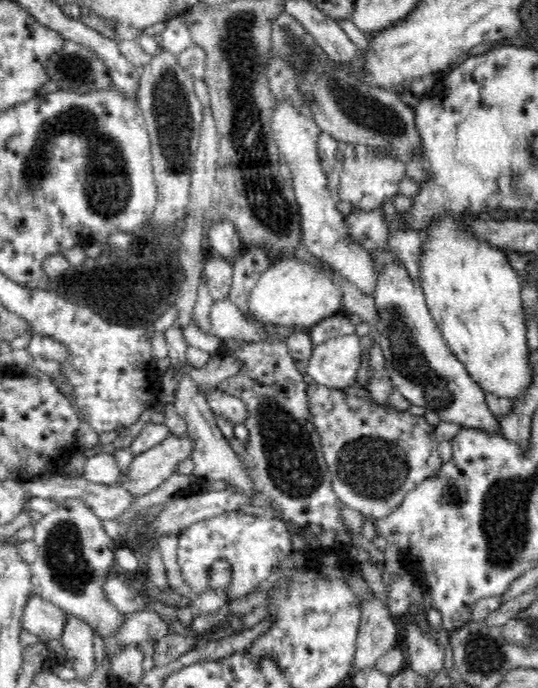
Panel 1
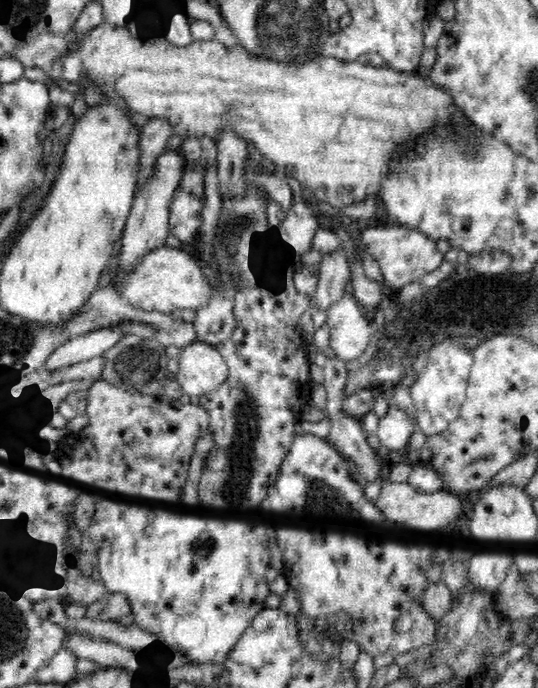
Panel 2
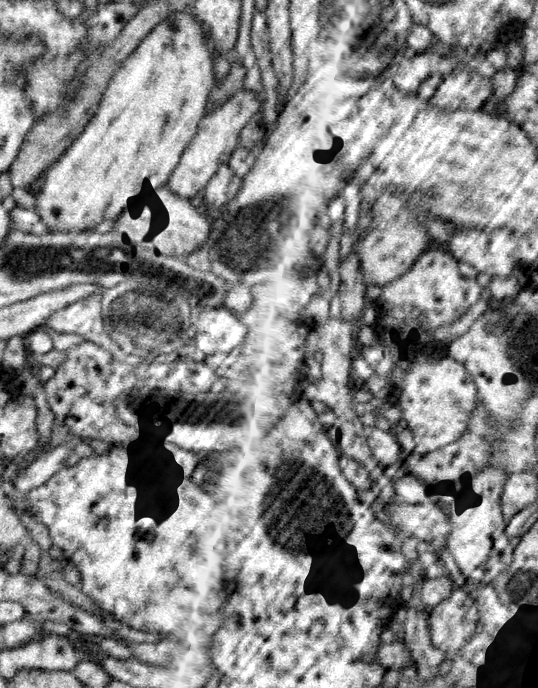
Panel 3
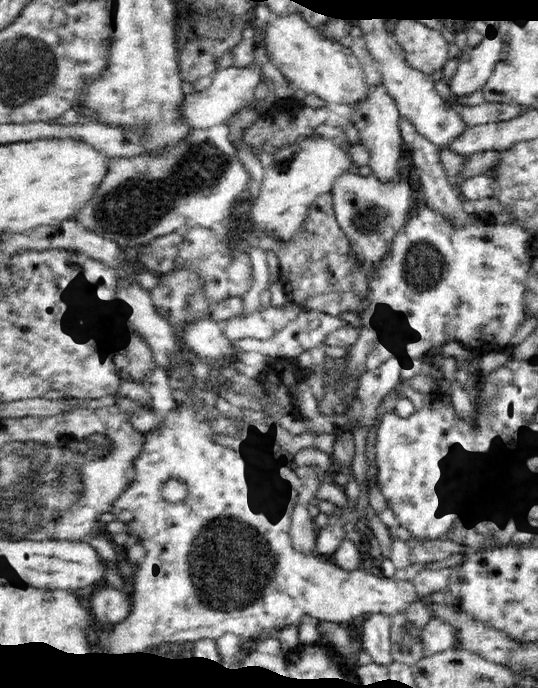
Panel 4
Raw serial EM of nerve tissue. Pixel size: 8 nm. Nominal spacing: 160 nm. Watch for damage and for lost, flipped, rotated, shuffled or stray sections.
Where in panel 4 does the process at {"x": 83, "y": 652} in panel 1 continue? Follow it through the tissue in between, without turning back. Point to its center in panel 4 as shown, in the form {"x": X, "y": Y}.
{"x": 437, "y": 635}

